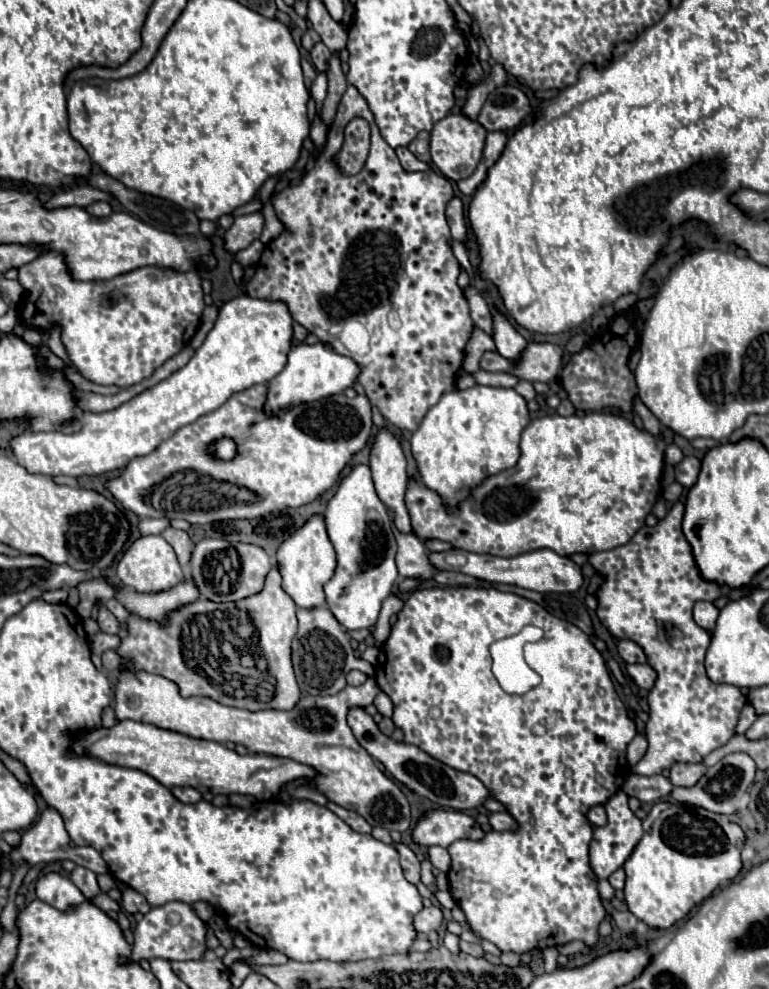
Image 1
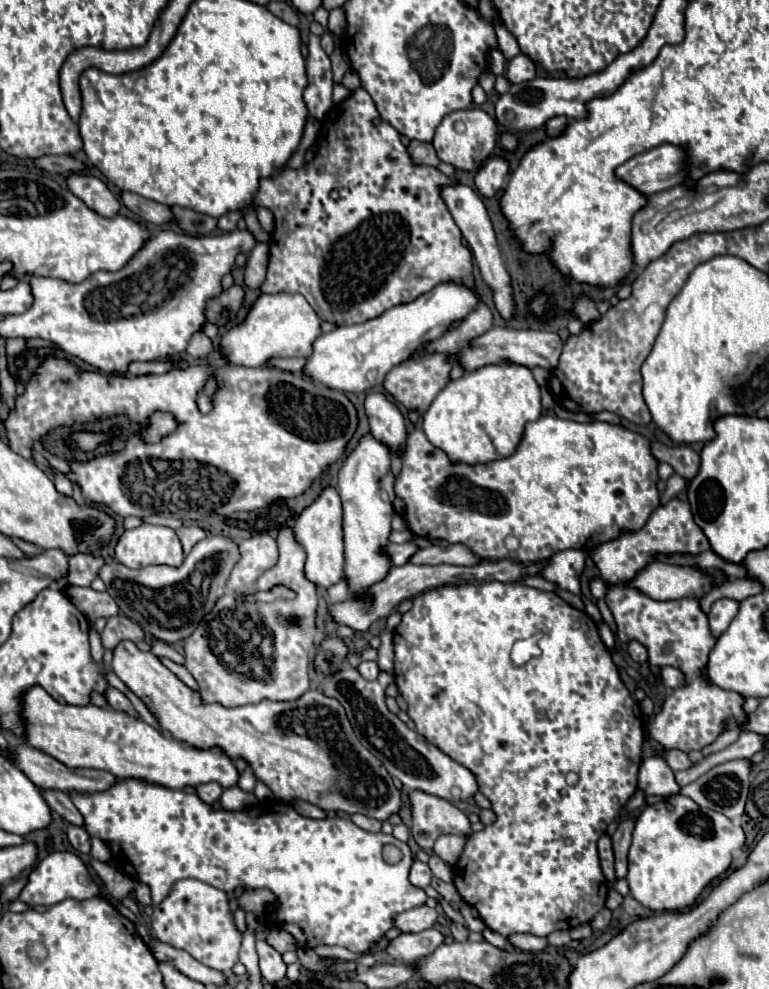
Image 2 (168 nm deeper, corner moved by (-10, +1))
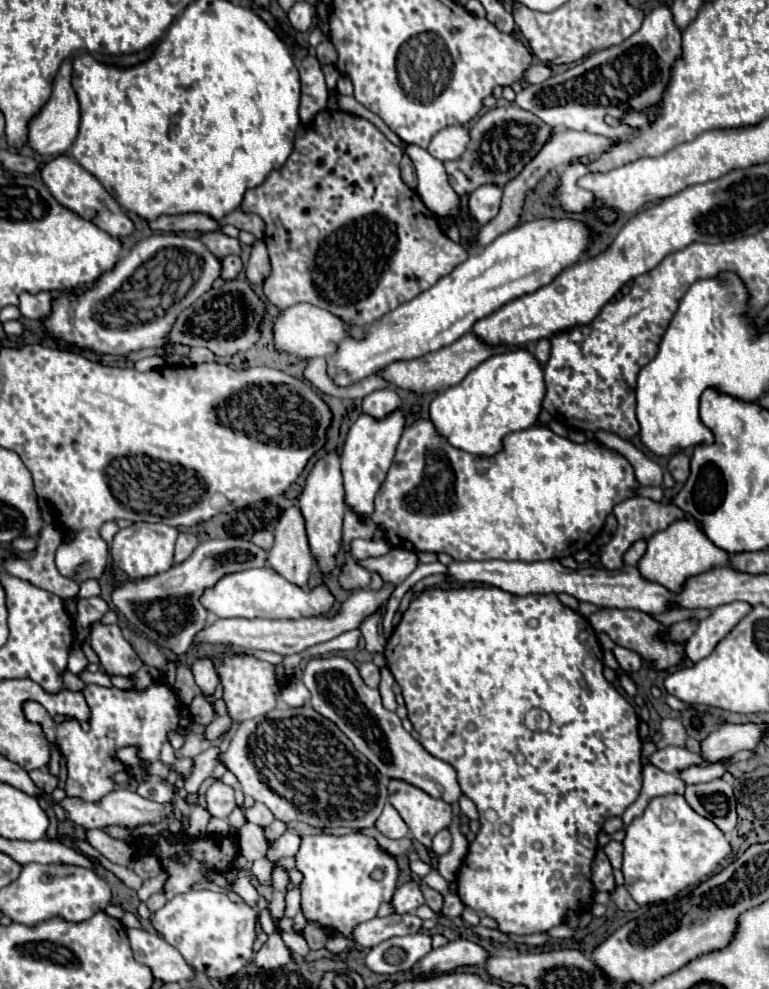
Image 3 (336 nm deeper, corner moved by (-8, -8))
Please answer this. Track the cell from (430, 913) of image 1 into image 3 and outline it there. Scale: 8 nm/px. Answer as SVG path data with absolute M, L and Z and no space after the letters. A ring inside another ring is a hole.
M395 913L389 917L375 917L359 927L355 927L353 941L363 945L365 949L371 949L391 937L419 933L421 925L423 925L423 921L415 913L405 913L405 915Z

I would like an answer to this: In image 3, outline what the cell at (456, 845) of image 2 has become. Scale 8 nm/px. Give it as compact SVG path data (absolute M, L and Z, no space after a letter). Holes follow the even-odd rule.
M439 831L439 835L435 835L435 839L433 839L433 851L437 855L445 855L445 853L449 853L449 849L451 849L449 831Z

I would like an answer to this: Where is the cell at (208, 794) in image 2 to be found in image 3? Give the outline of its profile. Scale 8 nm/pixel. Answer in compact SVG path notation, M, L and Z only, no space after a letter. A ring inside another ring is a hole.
M221 781L213 783L207 793L207 811L211 813L211 817L219 817L219 819L227 819L229 813L235 807L235 795L233 795L233 787L223 785Z

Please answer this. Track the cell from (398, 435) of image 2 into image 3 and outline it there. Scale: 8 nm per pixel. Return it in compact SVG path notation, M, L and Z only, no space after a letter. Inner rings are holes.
M387 387L387 389L375 391L363 399L363 413L381 421L387 415L391 415L393 411L397 411L399 405L401 405L401 401L399 401L397 393L391 387Z

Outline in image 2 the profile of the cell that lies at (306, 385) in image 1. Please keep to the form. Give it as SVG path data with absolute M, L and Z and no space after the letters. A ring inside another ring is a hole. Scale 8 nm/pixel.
M455 280L441 282L433 290L421 294L419 298L415 298L413 302L393 306L385 314L381 314L381 316L377 316L377 318L373 318L369 322L353 324L353 326L339 326L333 332L321 334L317 338L317 342L313 344L315 352L309 356L309 362L305 366L305 374L311 376L315 382L325 384L325 386L329 386L333 390L341 390L341 392L365 392L369 388L381 386L383 378L387 376L387 372L393 366L407 360L421 344L441 338L445 332L451 330L453 322L465 320L477 306L479 306L479 294L477 294L475 288L469 288L469 286L465 286L461 282L455 282Z

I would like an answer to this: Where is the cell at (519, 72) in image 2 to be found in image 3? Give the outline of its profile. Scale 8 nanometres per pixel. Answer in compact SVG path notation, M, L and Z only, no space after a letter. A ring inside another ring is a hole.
M533 63L531 67L525 69L523 81L527 81L527 83L543 83L545 79L549 79L549 75L551 75L551 69L545 63L539 63L539 65Z

